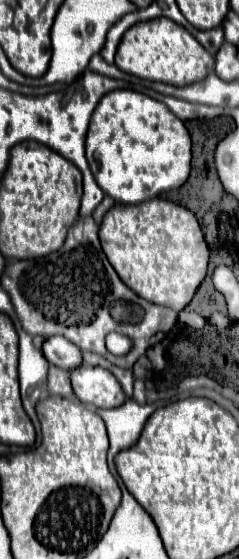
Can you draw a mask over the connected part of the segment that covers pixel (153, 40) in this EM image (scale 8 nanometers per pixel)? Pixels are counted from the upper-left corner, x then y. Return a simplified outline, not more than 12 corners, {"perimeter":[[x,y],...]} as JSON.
{"perimeter":[[168,18],[138,22],[116,66],[186,86],[214,72],[210,56]]}

